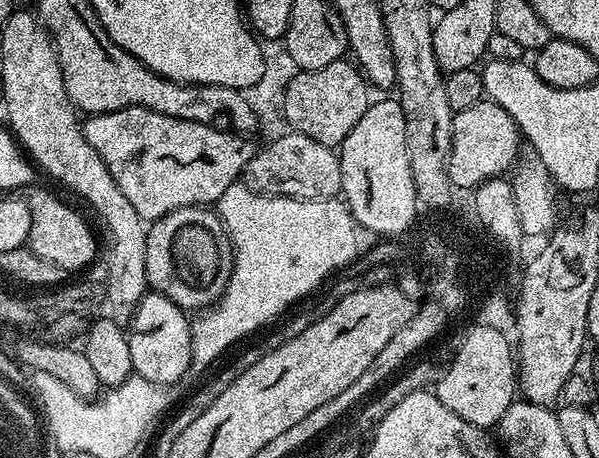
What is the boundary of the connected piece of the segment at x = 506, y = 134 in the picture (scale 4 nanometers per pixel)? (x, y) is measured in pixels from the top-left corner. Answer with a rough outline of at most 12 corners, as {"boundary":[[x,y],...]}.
{"boundary":[[483,99],[453,115],[449,184],[508,174],[517,124]]}

